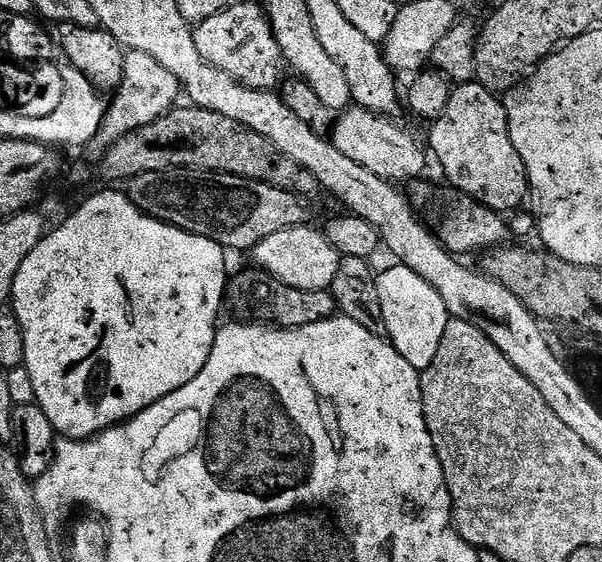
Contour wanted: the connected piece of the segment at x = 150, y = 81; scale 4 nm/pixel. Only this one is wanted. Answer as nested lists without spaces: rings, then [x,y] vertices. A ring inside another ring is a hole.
[[[128,51],[126,55],[123,64],[121,60],[121,75],[117,80],[119,93],[116,94],[115,101],[109,104],[109,123],[101,136],[107,146],[114,144],[125,134],[141,126],[149,126],[149,122],[164,116],[176,107],[178,100],[175,99],[181,96],[178,78],[169,74],[169,70],[165,70],[165,66],[157,62],[157,58],[149,58],[149,54],[132,51]]]

